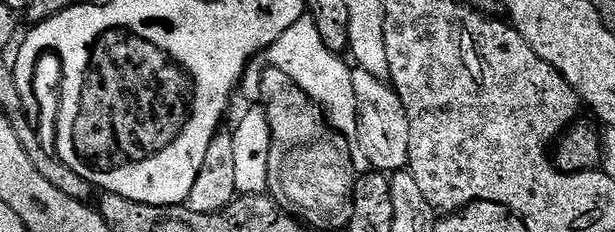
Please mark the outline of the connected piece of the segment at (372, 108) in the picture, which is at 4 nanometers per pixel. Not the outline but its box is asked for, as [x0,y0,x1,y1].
[352,67,410,175]

